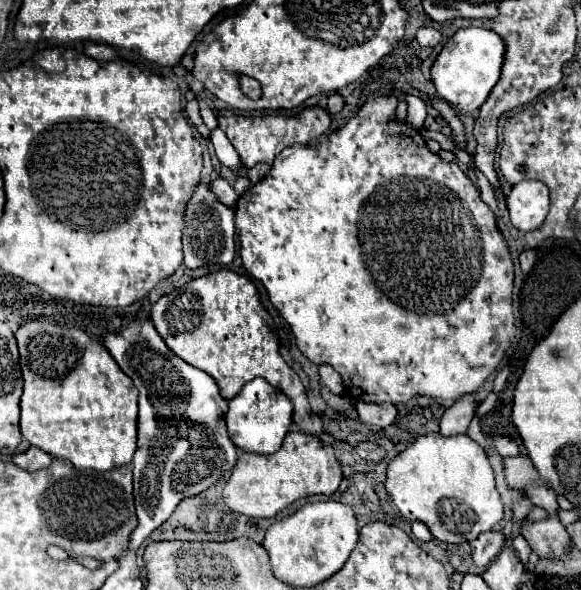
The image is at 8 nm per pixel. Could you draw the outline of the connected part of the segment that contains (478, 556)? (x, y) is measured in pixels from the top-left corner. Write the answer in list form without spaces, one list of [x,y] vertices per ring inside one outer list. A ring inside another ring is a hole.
[[[488,531],[471,542],[471,556],[477,566],[489,566],[505,545],[503,533]],[[489,550],[489,552],[487,552]]]

